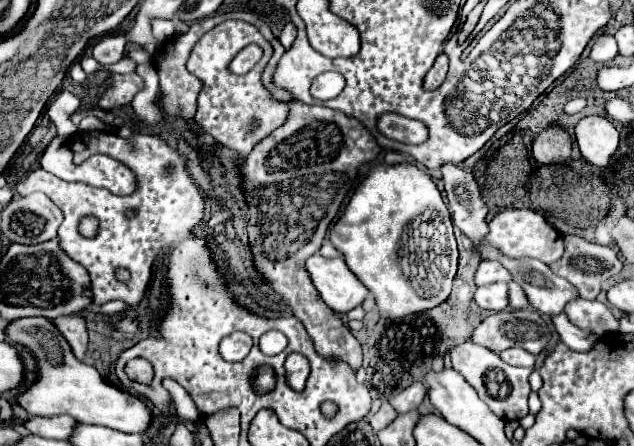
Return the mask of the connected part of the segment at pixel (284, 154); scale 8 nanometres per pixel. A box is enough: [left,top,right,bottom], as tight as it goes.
[238,87,380,371]

